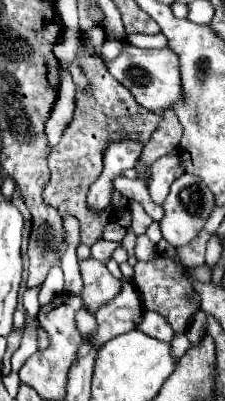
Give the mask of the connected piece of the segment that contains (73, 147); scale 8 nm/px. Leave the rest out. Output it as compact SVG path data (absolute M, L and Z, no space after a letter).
M87 36L81 38L81 64L87 72L89 88L87 88L87 92L77 92L75 118L71 120L71 124L67 126L67 130L61 136L61 142L53 148L53 152L49 156L51 180L43 190L43 202L53 206L61 214L61 218L75 216L79 220L81 244L93 246L97 240L103 238L103 230L111 222L111 216L115 210L113 204L109 204L101 212L87 206L89 186L101 174L103 150L119 138L137 140L145 146L151 140L151 134L157 130L163 116L139 106L137 100L133 98L133 94L127 92L127 88L123 88L119 82L115 82L115 78L111 78L111 74L107 74L103 62L95 56Z

